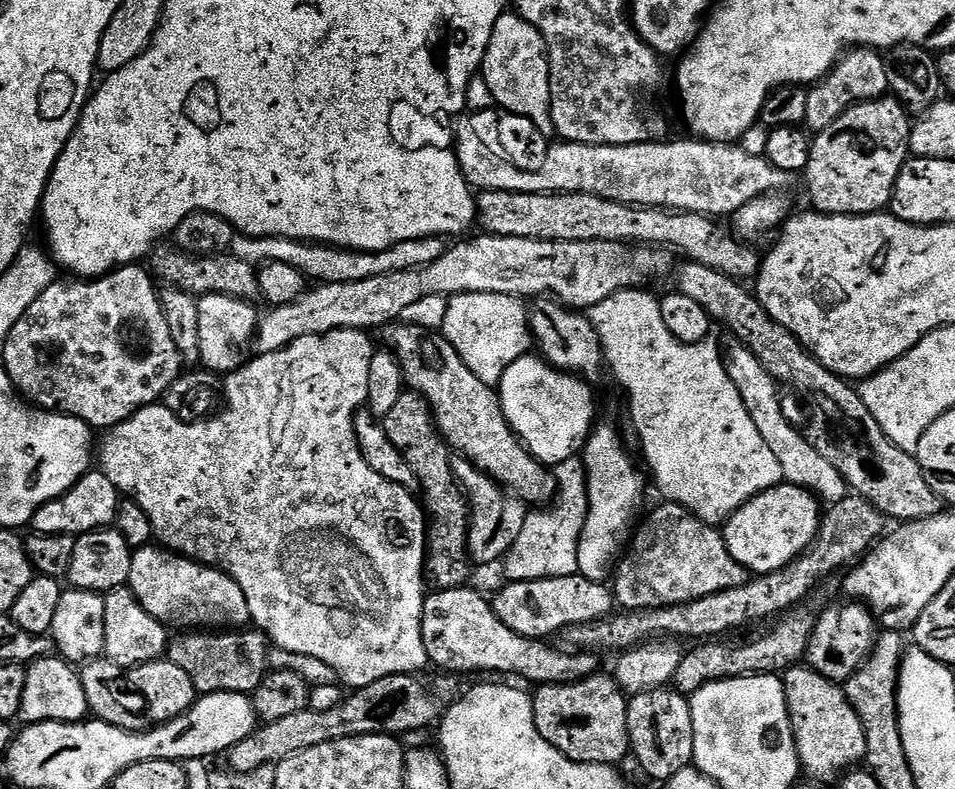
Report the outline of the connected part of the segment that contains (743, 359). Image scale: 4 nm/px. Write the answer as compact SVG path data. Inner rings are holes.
M736 346L732 352L732 364L730 360L727 369L729 378L734 381L744 403L751 409L752 420L758 426L762 438L768 443L770 450L774 450L784 471L784 480L790 484L797 484L800 488L807 488L817 497L824 492L843 492L845 496L849 495L850 489L842 474L834 466L830 466L830 462L826 462L822 454L816 452L812 441L806 438L805 433L797 425L783 416L780 409L782 396L781 393L776 393L777 381L760 365L760 359L751 349Z

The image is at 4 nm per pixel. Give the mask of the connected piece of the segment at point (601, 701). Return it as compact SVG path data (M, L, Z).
M587 676L585 680L576 680L573 684L546 684L535 689L532 696L534 722L542 738L578 763L602 763L619 765L619 760L629 759L630 741L628 739L628 700L615 679L600 680L596 676Z

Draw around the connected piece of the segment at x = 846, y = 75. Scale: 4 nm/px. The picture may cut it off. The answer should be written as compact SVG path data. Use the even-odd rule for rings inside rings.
M853 48L845 51L840 59L832 66L832 71L823 80L811 85L808 92L808 105L806 106L806 124L812 127L813 133L821 132L826 126L830 126L845 110L853 108L856 104L869 100L879 100L887 97L890 92L890 68L879 51L867 48Z

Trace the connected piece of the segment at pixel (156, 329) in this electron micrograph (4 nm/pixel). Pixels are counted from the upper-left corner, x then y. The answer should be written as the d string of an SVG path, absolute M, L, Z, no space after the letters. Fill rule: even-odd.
M129 266L118 268L115 272L109 272L106 276L95 278L80 278L76 284L61 284L55 282L45 290L29 309L25 316L13 326L8 336L8 341L2 349L3 368L8 371L8 376L16 385L21 397L31 402L35 407L44 409L45 412L63 412L65 416L77 416L79 420L85 420L89 428L93 430L107 430L120 424L123 420L129 420L138 410L142 410L147 404L157 403L167 393L170 381L181 371L181 349L178 347L178 340L171 334L171 326L167 320L165 305L160 305L160 296L152 285L153 277L140 269L140 266Z

